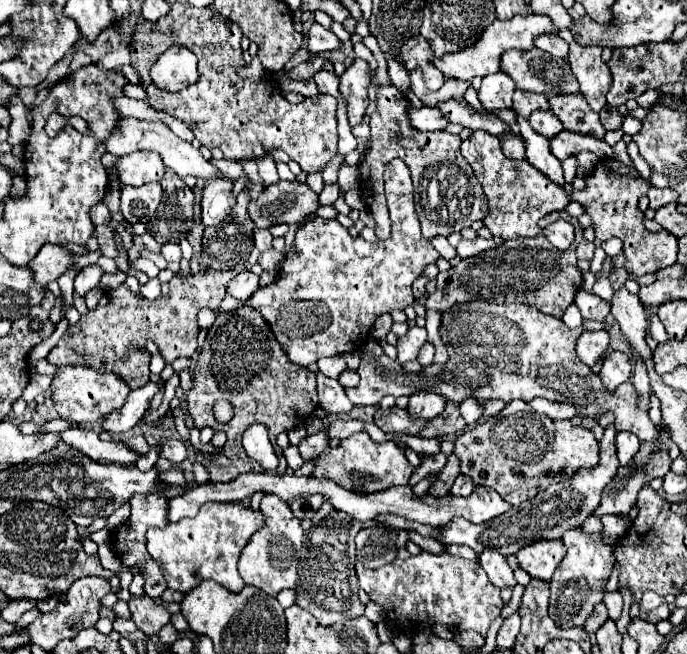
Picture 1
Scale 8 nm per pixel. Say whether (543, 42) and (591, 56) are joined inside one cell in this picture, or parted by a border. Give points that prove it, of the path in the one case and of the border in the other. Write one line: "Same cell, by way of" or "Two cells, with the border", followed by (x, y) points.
Two cells, with the border (557, 33), (558, 36), (560, 36), (560, 38), (563, 38), (569, 44), (569, 53), (567, 60)

